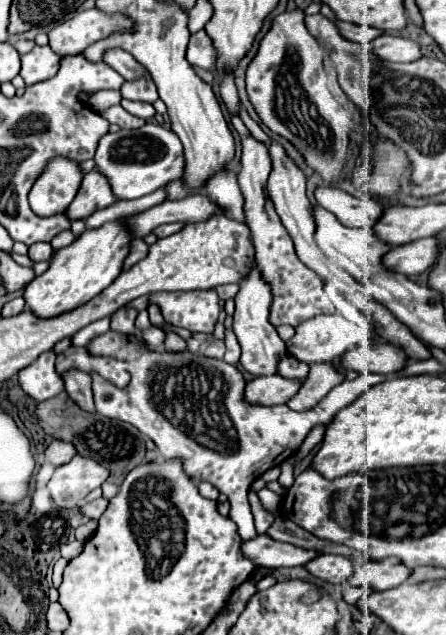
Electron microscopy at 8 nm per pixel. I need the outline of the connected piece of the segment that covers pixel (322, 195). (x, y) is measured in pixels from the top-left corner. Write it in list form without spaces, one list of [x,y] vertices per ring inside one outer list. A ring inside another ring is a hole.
[[[321,186],[315,192],[317,202],[333,212],[337,220],[349,228],[373,228],[375,220],[383,216],[383,206],[371,198],[355,198],[341,188]]]

